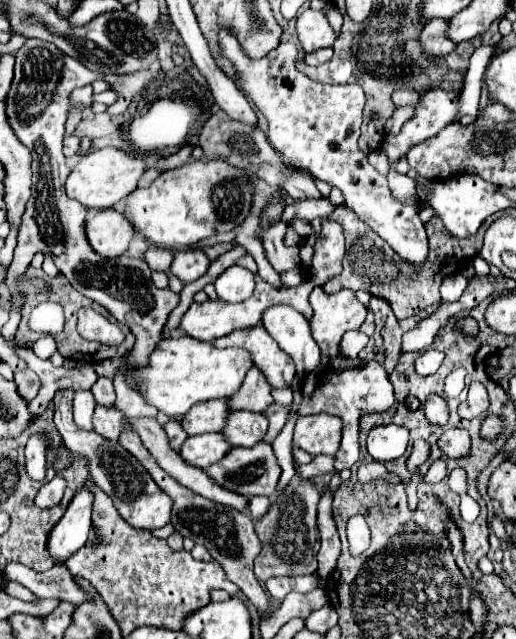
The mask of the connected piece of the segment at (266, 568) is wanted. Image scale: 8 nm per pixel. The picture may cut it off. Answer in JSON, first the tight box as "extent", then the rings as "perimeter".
{"extent":[254,480,320,582],"perimeter":[[[310,480],[290,484],[270,506],[266,516],[254,524],[256,534],[262,542],[262,552],[254,562],[254,574],[260,582],[266,582],[274,576],[304,576],[314,574],[318,568],[316,554],[320,550],[318,524],[316,524],[316,506],[320,494]]]}

